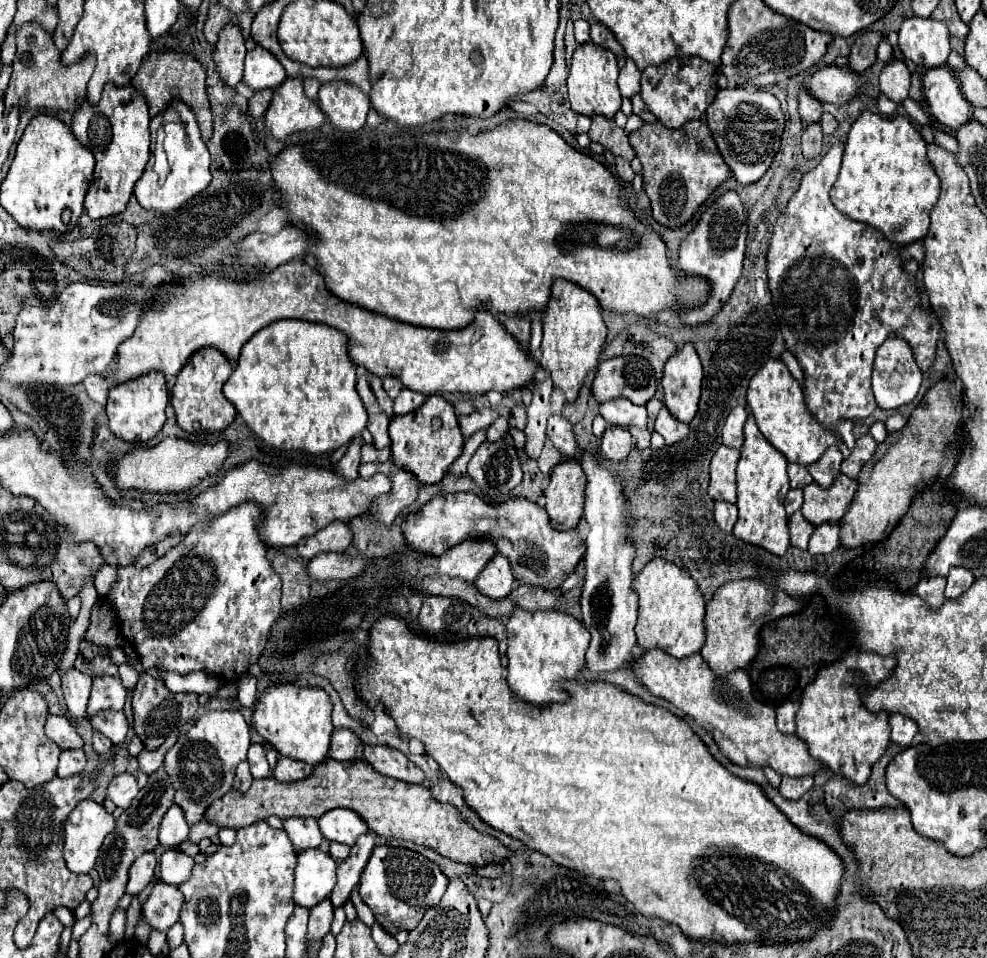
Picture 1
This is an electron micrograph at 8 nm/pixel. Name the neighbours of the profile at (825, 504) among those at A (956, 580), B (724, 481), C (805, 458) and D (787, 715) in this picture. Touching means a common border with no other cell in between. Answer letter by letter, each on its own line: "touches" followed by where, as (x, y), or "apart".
A: apart
B: apart
C: apart
D: apart

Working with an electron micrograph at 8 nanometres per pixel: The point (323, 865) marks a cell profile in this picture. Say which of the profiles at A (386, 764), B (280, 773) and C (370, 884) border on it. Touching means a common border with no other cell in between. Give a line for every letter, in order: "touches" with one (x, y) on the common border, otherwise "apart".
A: apart
B: apart
C: apart

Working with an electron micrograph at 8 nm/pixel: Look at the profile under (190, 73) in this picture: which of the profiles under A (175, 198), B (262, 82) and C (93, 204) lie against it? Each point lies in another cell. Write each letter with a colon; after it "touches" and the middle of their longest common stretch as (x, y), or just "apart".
A: touches (192, 113)
B: apart
C: touches (143, 98)

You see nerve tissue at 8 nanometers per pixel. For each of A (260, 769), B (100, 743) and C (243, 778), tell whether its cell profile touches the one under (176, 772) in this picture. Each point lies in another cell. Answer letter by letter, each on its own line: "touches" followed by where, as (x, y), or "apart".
A: touches (247, 751)
B: apart
C: touches (235, 773)

